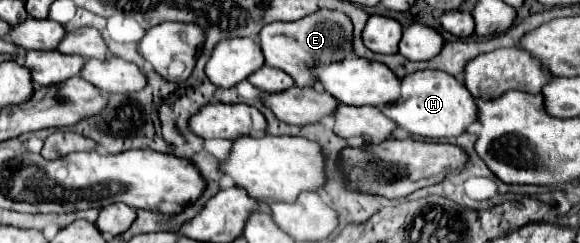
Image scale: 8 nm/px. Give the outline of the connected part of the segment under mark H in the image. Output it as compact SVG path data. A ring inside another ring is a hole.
M421 70L407 74L401 80L401 96L395 104L381 106L381 112L397 124L397 128L423 138L451 138L459 136L467 124L477 120L475 98L463 84L441 70Z

